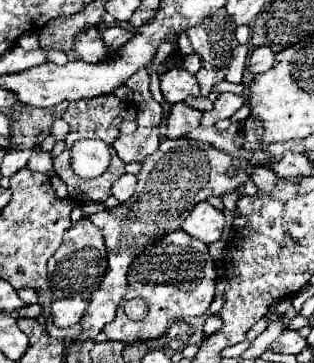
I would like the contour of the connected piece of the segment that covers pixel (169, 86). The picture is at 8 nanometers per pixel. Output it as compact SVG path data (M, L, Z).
M172 67L164 75L160 75L160 85L162 85L162 95L168 105L180 103L190 95L200 95L200 85L196 75L182 67Z

